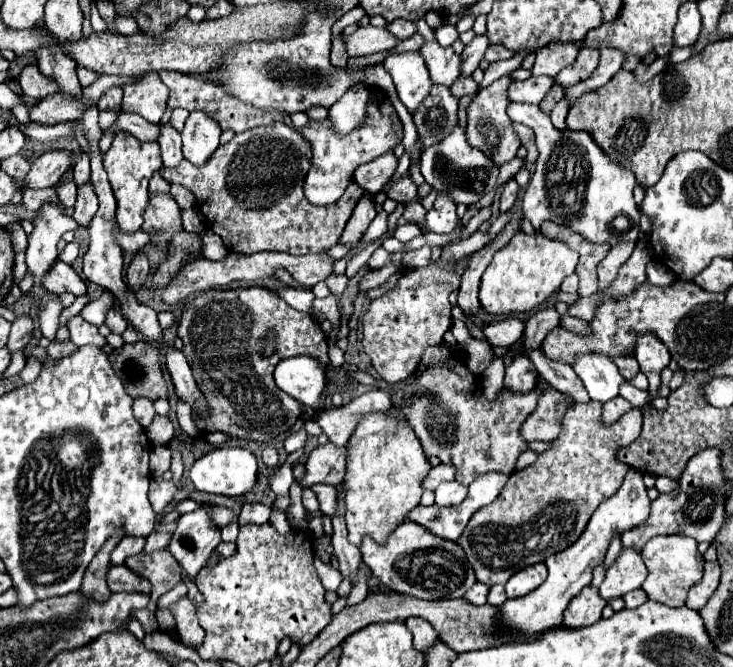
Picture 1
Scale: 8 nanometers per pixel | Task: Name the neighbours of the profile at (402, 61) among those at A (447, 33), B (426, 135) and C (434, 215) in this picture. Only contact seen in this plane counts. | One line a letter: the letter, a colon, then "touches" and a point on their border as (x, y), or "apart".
A: apart
B: touches (423, 99)
C: apart

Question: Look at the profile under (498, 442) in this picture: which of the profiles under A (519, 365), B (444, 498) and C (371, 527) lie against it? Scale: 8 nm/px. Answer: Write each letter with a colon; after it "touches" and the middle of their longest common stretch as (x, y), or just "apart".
A: touches (519, 392)
B: touches (461, 483)
C: touches (417, 438)

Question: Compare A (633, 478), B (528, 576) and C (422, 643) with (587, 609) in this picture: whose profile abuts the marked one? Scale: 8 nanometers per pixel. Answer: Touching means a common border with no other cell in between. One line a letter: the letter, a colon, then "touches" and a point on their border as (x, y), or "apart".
A: touches (571, 600)
B: apart
C: apart

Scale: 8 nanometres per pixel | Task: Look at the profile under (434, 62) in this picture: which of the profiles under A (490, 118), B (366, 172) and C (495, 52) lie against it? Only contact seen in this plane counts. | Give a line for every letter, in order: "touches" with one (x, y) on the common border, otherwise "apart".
A: apart
B: apart
C: apart

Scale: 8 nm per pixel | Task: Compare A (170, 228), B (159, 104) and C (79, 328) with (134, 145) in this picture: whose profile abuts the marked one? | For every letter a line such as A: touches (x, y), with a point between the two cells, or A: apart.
A: touches (143, 210)
B: apart
C: apart

